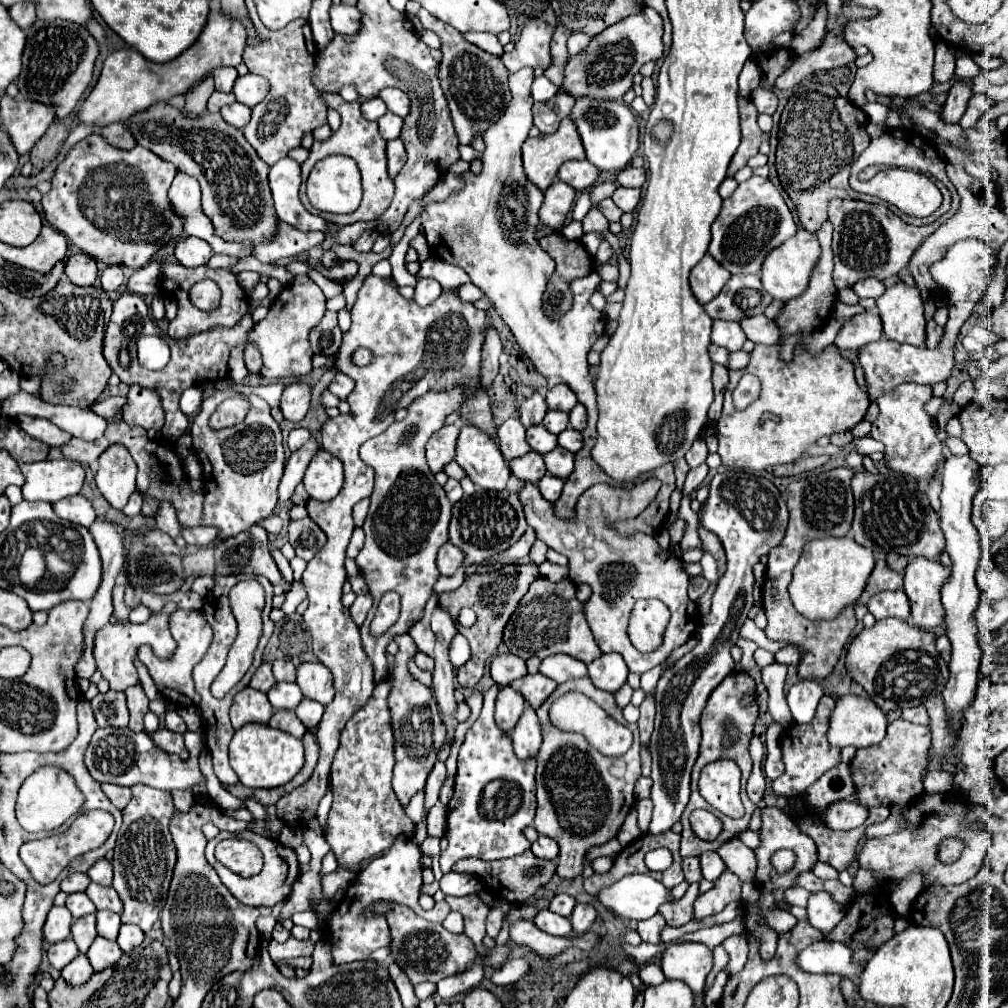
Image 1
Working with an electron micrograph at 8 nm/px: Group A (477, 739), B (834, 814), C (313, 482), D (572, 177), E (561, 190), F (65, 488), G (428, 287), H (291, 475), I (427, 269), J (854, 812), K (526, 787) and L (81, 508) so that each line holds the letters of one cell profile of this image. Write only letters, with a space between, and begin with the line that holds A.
A K
B J
C
D
E
F
G
H
I
L

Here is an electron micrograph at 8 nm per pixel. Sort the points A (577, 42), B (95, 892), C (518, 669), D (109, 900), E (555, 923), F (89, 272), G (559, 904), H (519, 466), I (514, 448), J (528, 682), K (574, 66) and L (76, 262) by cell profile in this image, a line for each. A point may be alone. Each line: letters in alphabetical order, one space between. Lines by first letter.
A
B D
C
E
F L
G
H
I
J
K

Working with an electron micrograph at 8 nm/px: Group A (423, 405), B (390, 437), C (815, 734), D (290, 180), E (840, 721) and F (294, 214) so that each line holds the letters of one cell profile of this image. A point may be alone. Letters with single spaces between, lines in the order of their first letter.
A B
C
D F
E

